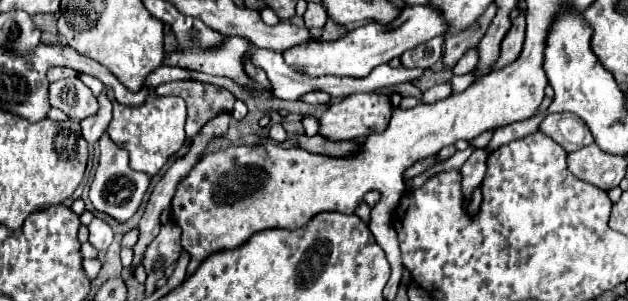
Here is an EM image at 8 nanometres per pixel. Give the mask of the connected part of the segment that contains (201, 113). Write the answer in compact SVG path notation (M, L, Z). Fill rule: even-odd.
M167 82L167 84L157 86L155 94L157 96L179 96L185 100L187 104L187 124L185 124L187 142L203 128L205 122L209 122L213 116L217 116L223 110L231 110L235 104L235 96L231 92L219 86L213 86L213 84L203 84L203 82Z

